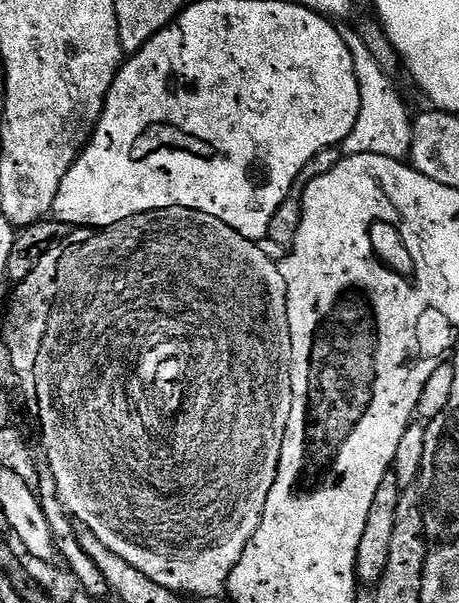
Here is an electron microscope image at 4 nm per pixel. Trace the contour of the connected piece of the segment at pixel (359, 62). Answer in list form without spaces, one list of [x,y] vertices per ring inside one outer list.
[[[347,22],[340,23],[338,30],[341,38],[345,38],[345,46],[349,46],[349,50],[353,54],[353,66],[355,67],[357,82],[359,83],[359,113],[357,114],[357,122],[354,124],[353,130],[349,130],[349,138],[343,140],[341,145],[342,155],[377,154],[381,158],[406,161],[411,155],[412,113],[407,113],[399,88],[391,81],[394,80],[392,73],[381,70],[381,66],[377,66],[377,58],[373,58],[373,54],[369,54],[369,46],[365,46],[365,42],[360,38],[358,31],[354,27],[350,28],[349,25],[350,23]]]

